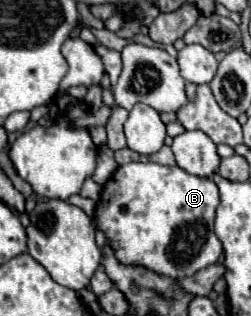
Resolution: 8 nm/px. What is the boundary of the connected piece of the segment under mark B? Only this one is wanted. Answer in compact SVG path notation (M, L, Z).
M130 162L120 166L104 184L94 212L94 226L102 230L120 264L142 266L172 280L194 276L198 270L216 264L222 254L220 240L214 232L214 212L220 204L220 192L214 180L184 172L178 166L162 166L156 162Z

